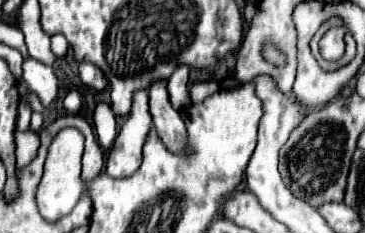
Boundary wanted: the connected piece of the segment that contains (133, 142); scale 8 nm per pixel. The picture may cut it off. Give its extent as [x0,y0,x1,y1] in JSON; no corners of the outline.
[106,90,150,178]

